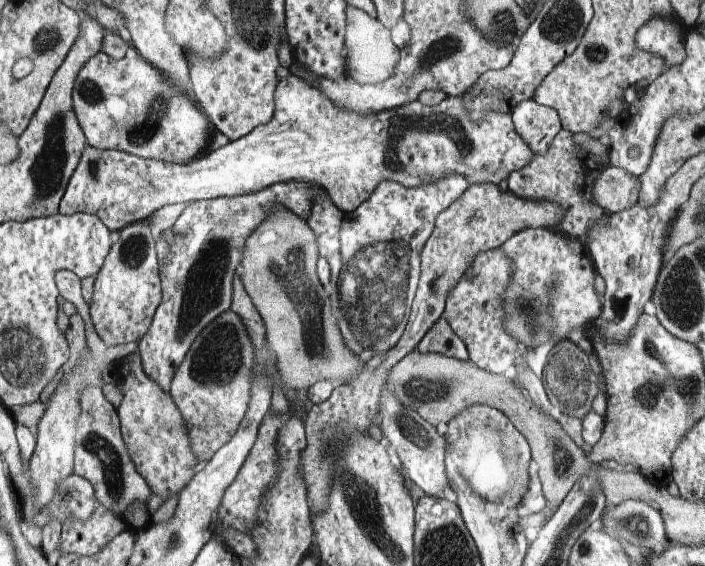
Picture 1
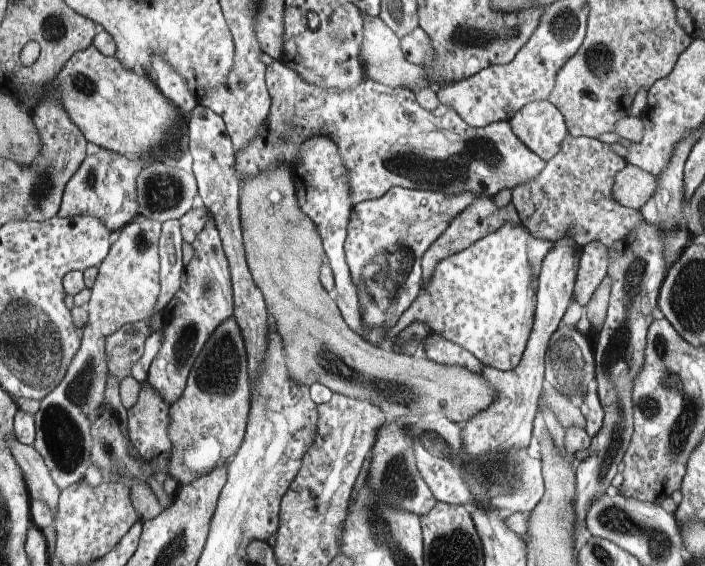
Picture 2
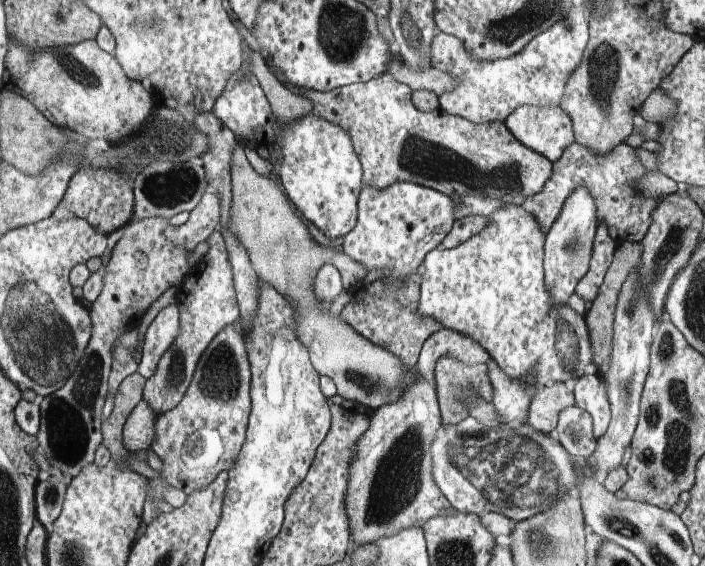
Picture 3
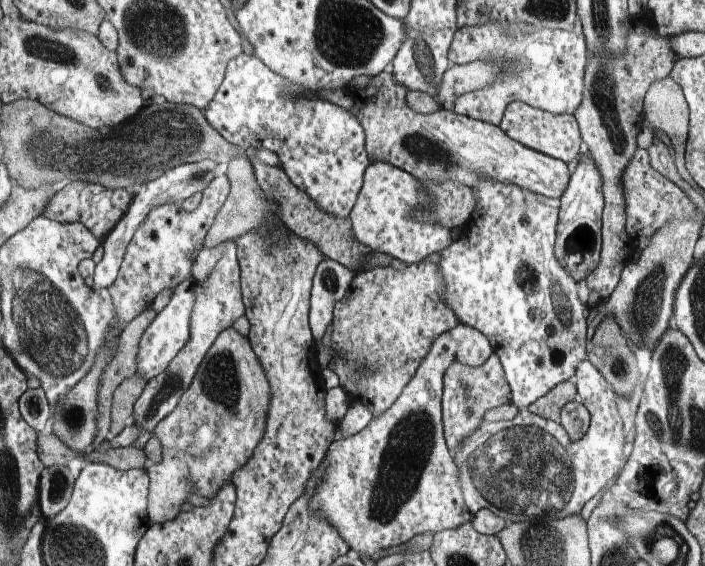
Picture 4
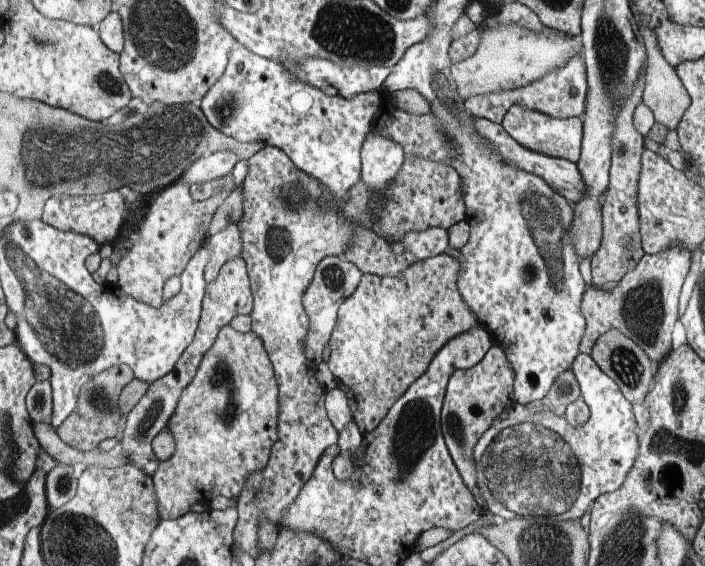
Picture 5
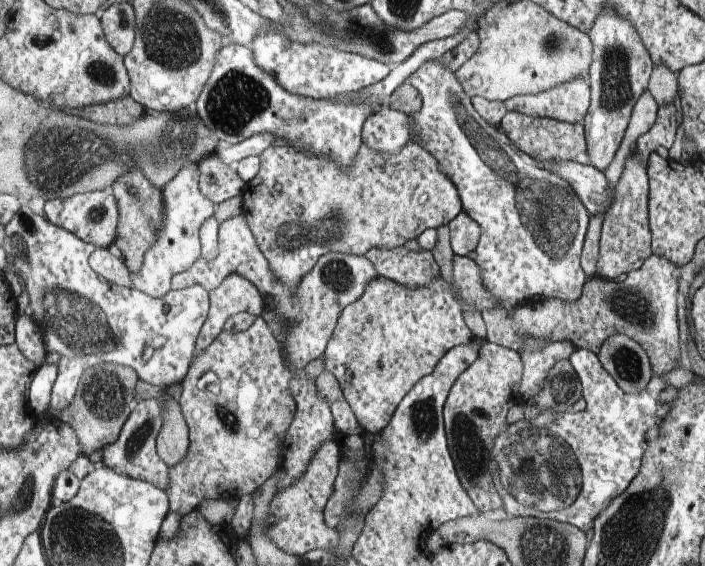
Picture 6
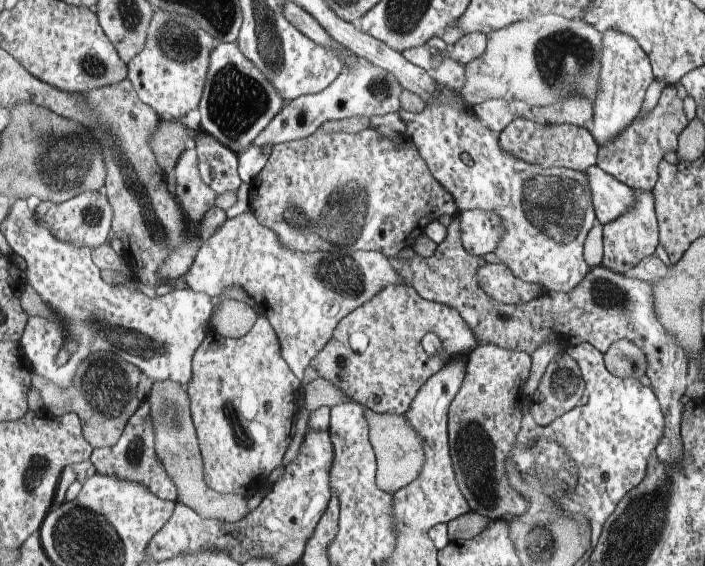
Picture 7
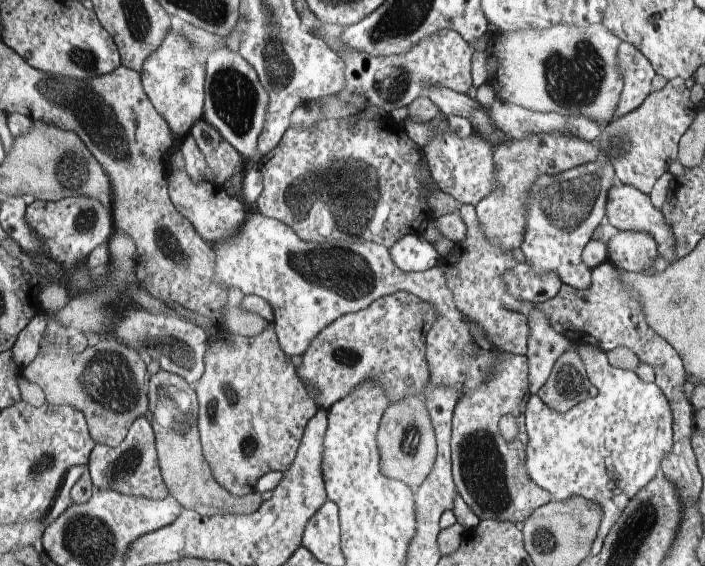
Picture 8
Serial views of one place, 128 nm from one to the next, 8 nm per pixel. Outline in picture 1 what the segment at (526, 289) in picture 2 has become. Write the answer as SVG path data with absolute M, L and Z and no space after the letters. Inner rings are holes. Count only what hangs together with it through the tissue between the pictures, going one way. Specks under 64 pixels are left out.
M501 247L479 254L457 286L449 292L445 319L453 331L465 342L470 360L489 373L504 374L512 371L519 357L519 342L505 332L505 312L501 298L513 281L513 262L503 254Z

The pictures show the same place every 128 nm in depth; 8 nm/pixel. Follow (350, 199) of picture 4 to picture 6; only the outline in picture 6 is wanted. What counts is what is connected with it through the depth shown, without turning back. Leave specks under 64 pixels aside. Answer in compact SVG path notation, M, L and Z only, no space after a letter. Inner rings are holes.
M467 24L463 32L421 44L405 62L392 66L387 78L358 92L362 98L359 103L355 103L354 98L351 101L345 98L325 100L291 94L272 74L257 66L251 47L229 43L220 50L216 68L199 97L198 113L209 130L221 141L236 145L259 133L275 133L278 137L292 141L293 146L298 149L334 160L342 169L352 169L357 153L364 143L362 130L365 121L382 106L387 105L391 94L408 82L409 76L420 70L426 61L443 57L471 31L473 28Z

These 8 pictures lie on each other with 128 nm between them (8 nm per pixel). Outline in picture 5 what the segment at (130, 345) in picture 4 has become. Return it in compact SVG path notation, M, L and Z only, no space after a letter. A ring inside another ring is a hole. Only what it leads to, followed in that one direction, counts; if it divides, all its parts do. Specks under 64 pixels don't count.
M129 365L111 367L101 374L93 377L81 391L76 412L57 428L58 435L69 446L79 449L81 452L95 450L105 438L121 436L121 422L125 421L120 398L125 387L136 378L134 370Z

